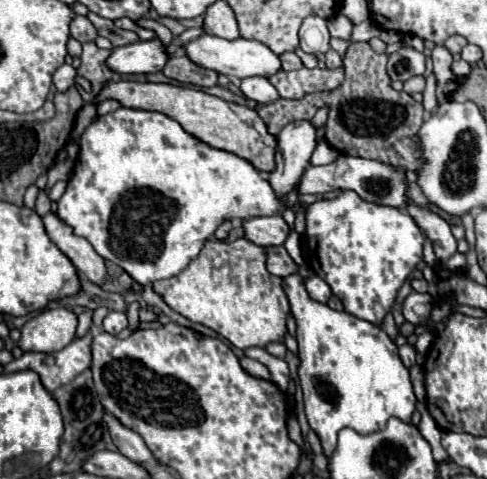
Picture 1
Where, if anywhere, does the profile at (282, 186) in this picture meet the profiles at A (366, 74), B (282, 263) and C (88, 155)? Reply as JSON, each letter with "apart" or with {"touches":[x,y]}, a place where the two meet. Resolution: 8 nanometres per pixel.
{"A":{"touches":[291,122]},"B":"apart","C":{"touches":[273,188]}}

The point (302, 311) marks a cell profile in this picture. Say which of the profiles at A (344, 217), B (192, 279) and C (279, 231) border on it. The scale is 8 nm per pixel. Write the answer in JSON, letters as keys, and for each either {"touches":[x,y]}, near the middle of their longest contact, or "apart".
{"A":{"touches":[361,318]},"B":{"touches":[286,295]},"C":"apart"}

